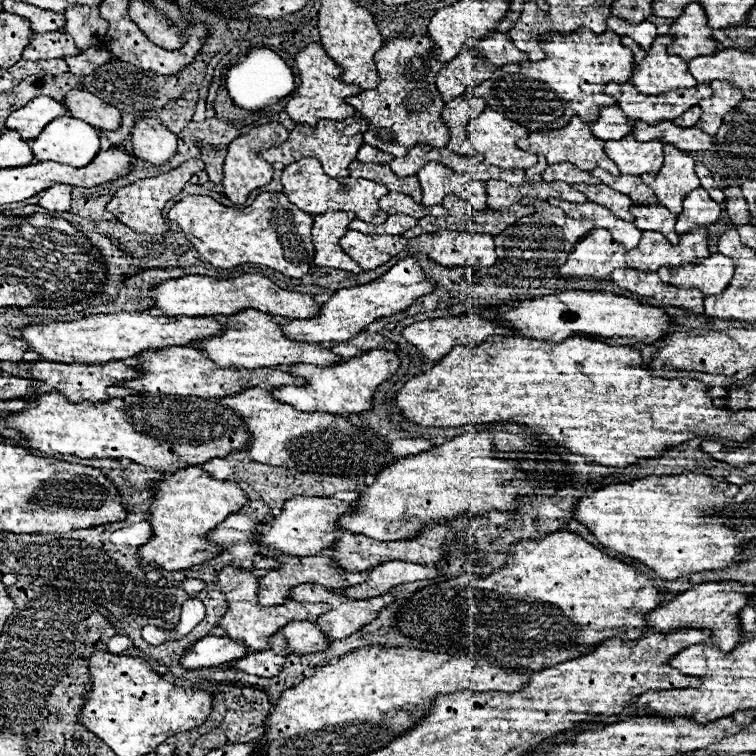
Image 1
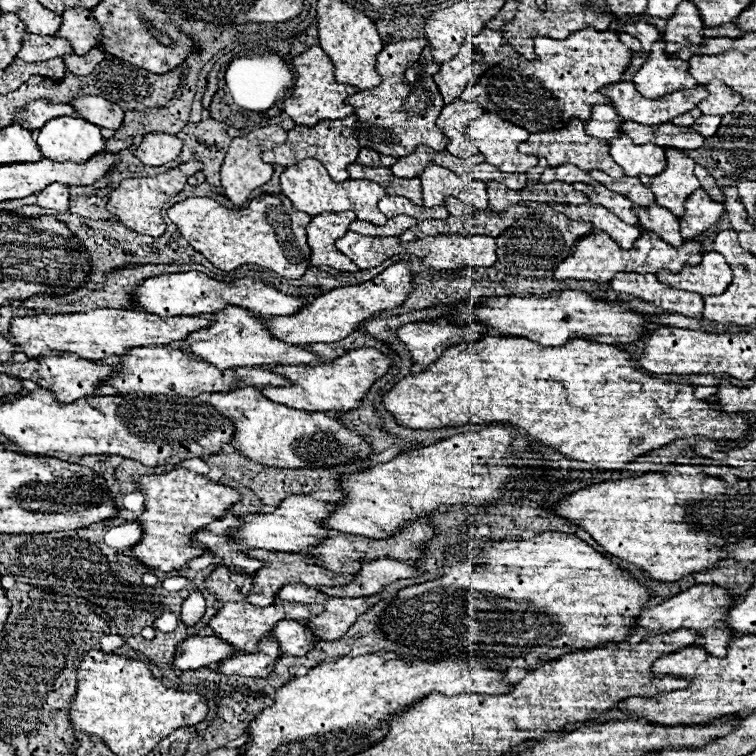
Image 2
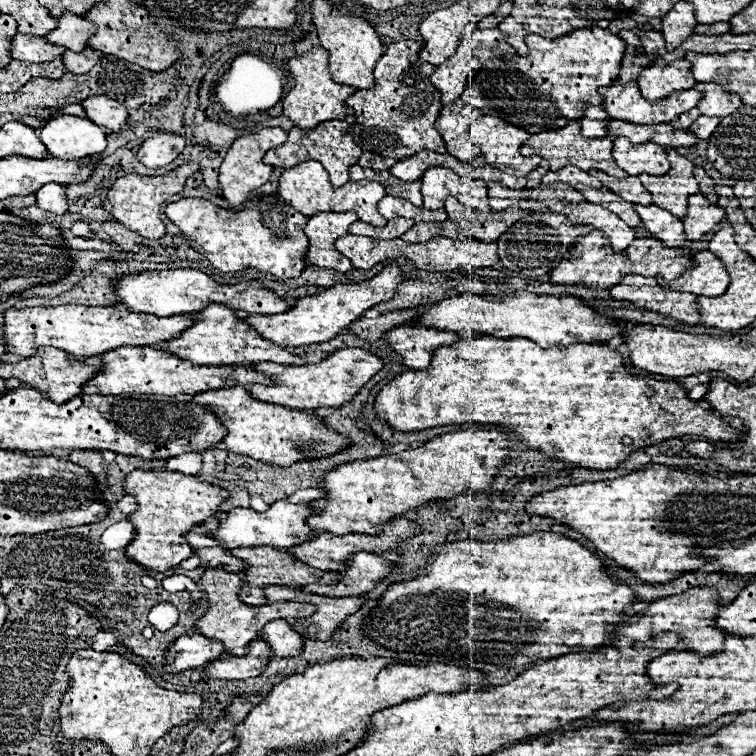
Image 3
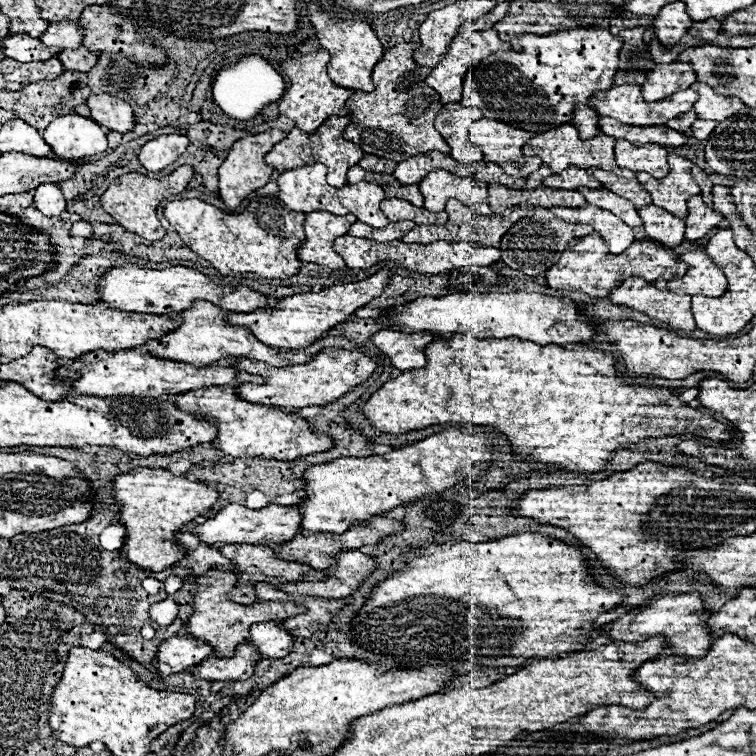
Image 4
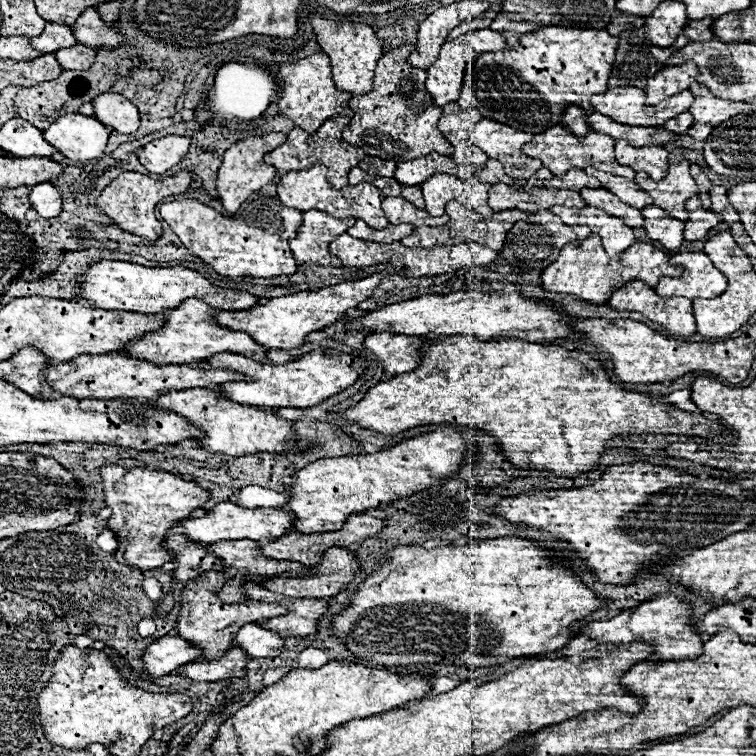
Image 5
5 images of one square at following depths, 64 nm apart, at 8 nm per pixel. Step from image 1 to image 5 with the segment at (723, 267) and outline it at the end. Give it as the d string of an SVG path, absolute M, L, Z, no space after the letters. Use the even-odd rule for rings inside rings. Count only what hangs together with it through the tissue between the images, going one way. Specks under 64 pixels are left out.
M680 252L680 254L672 254L670 262L674 266L682 266L684 274L680 278L664 278L664 280L660 280L660 284L654 288L658 296L662 296L662 298L670 298L670 296L716 298L716 296L720 296L724 292L726 278L722 276L722 272L718 268L714 268L714 264L710 262L710 258L704 252Z

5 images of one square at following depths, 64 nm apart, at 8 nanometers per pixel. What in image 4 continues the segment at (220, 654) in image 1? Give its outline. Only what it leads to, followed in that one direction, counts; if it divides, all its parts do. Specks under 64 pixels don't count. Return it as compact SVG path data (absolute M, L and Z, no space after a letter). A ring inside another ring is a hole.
M170 636L158 646L154 664L160 676L170 676L192 668L210 656L212 648L204 640L192 636Z

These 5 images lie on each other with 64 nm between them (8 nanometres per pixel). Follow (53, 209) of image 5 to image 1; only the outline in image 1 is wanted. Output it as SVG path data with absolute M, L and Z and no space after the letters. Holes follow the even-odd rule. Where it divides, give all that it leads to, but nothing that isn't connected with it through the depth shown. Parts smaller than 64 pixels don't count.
M54 184L52 188L44 190L40 198L40 206L50 212L70 212L70 194L72 194L72 186Z

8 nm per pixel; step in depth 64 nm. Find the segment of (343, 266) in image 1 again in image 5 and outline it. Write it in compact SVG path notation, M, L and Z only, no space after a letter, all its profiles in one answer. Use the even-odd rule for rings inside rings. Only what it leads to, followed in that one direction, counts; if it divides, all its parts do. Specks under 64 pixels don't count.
M304 212L298 236L292 240L290 248L294 258L300 264L318 264L318 266L342 266L342 262L328 252L328 246L336 236L344 234L356 220L336 220L324 212Z

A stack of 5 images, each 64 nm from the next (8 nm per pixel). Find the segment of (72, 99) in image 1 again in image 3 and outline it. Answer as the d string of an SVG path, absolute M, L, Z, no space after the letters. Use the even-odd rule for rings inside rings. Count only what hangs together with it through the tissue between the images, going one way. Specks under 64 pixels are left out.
M104 94L86 98L82 106L94 124L104 126L112 132L122 132L122 126L128 122L128 108Z

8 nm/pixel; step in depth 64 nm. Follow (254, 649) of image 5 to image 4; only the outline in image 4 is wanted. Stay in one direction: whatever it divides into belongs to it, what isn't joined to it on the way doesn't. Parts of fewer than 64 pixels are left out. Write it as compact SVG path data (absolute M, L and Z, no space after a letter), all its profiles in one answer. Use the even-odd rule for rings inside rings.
M274 620L252 624L248 630L248 640L244 642L256 646L262 658L284 658L288 652L292 652L292 636Z

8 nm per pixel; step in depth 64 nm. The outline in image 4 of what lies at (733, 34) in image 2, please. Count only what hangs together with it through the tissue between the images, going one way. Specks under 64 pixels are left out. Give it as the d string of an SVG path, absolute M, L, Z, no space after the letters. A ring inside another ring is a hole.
M710 18L704 22L692 22L692 26L688 28L688 34L698 40L712 42L720 34L720 22L716 18Z

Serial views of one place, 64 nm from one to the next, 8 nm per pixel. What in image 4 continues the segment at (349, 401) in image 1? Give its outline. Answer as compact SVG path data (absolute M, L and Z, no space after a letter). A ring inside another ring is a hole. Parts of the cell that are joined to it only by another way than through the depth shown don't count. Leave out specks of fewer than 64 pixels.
M324 348L320 350L310 362L296 364L296 366L270 366L264 362L252 362L248 358L228 358L226 360L232 368L258 374L264 378L264 384L240 384L236 386L236 394L252 404L262 406L276 406L276 408L306 408L306 406L324 406L346 392L350 392L360 382L368 380L376 368L376 362L370 360L366 354L358 350L342 350L342 348Z

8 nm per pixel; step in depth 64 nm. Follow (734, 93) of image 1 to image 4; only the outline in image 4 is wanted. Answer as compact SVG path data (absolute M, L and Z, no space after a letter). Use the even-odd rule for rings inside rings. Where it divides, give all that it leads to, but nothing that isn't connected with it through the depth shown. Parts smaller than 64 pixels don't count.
M692 84L692 90L696 90L700 94L700 98L694 104L694 112L698 114L700 120L714 120L714 122L722 122L728 116L734 116L736 112L744 110L746 106L736 100L736 98L724 98L718 96L708 84Z

